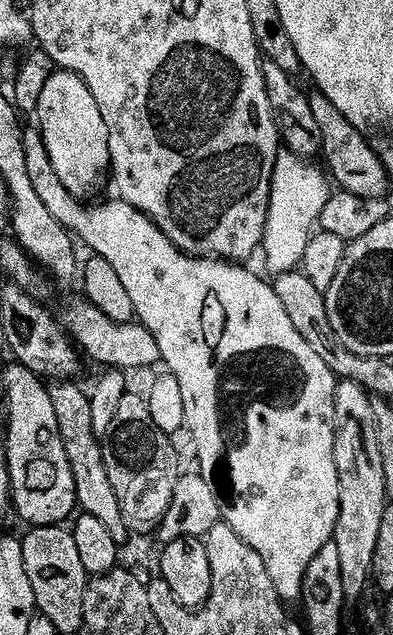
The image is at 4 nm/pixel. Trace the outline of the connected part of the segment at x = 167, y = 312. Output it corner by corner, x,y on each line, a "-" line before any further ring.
38,129
24,130
23,144
25,145
25,165
29,165
29,181
33,181
33,189
37,192
37,197
41,197
41,202
44,203
45,209
49,209
49,213
53,213
53,217
57,217
57,221
61,221
61,225
67,228
68,231
74,233
80,240
84,239
89,246
92,247
94,254
100,259
109,261
109,265
113,265
113,269
117,269
117,277
121,277
121,282
125,285
125,290
129,293
129,298
133,300
135,306
135,318
142,326
149,329
149,333
153,333
153,337
157,341
157,345
163,354
162,362
167,363
166,370
173,377
177,377
177,385
181,385
181,398
185,400
185,417
187,422
185,424
186,430
191,430
191,435
195,438
195,455
199,458
199,467
197,467
198,474
203,476
206,483
211,484
211,488
215,490
215,496
219,502
219,513
222,522
227,523
233,529
233,533
237,533
237,537
241,537
241,541
245,541
245,545
249,545
257,553
257,557
261,557
261,561
265,561
265,569
269,569
269,577
273,581
273,589
277,589
280,599
284,604
291,605
291,602
302,600
303,597
303,582
307,580
307,570
309,565
321,553
321,549
329,542
332,542
335,533
335,526
339,520
339,474
337,473
337,461
335,460
335,388
337,386
337,376
335,376
329,369
329,365
325,365
325,361
321,361
321,357
317,357
317,352
314,351
313,345
309,345
309,341
305,341
305,337
301,337
301,333
297,333
297,329
293,329
293,321
289,321
289,313
285,313
285,305
281,305
281,297
277,297
274,286
270,282
267,283
263,279
258,279
251,271
246,271
246,266
236,265
231,261
220,261
217,259
200,259
193,255
187,255
181,249
177,249
177,245
173,245
169,241
169,237
165,237
165,233
161,233
159,226
150,219
147,215
142,215
133,205
124,203
122,201
114,201
115,203
103,203
98,205
84,205
80,200
75,199
65,189
65,185
61,185
61,177
57,177
57,173
53,169
53,165
49,161
49,153
43,144
43,132

